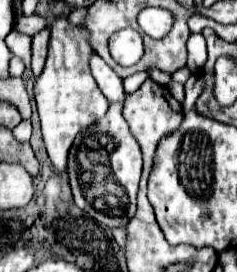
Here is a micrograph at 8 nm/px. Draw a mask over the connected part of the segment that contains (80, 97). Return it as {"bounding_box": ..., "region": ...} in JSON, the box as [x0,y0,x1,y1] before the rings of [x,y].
{"bounding_box":[34,17,108,173],"region":[[[56,17],[52,21],[52,33],[48,43],[48,59],[44,71],[34,81],[34,99],[40,113],[42,135],[46,151],[56,171],[64,173],[68,163],[68,149],[80,131],[102,119],[108,111],[108,101],[96,85],[90,71],[90,57],[94,49],[88,41],[84,25],[72,25],[68,17]]]}

